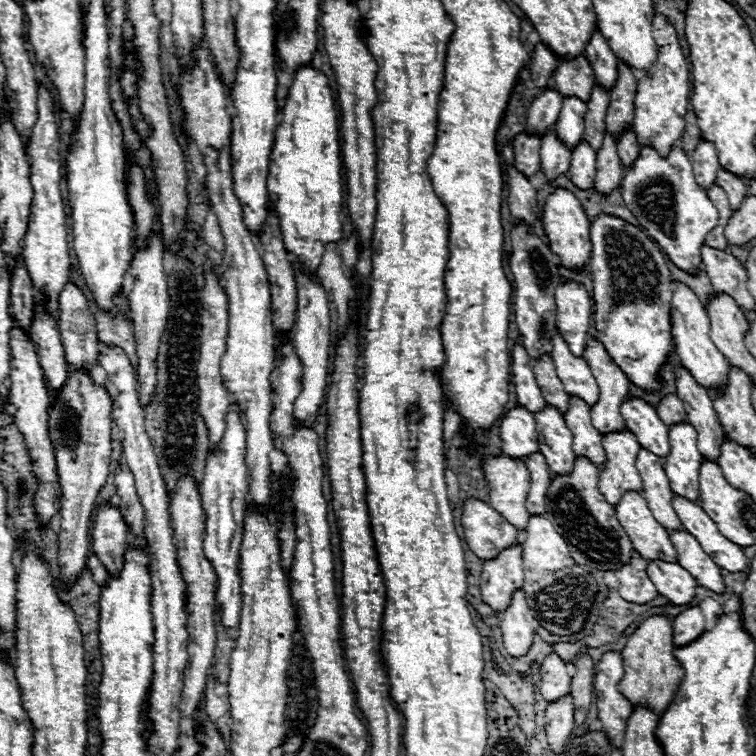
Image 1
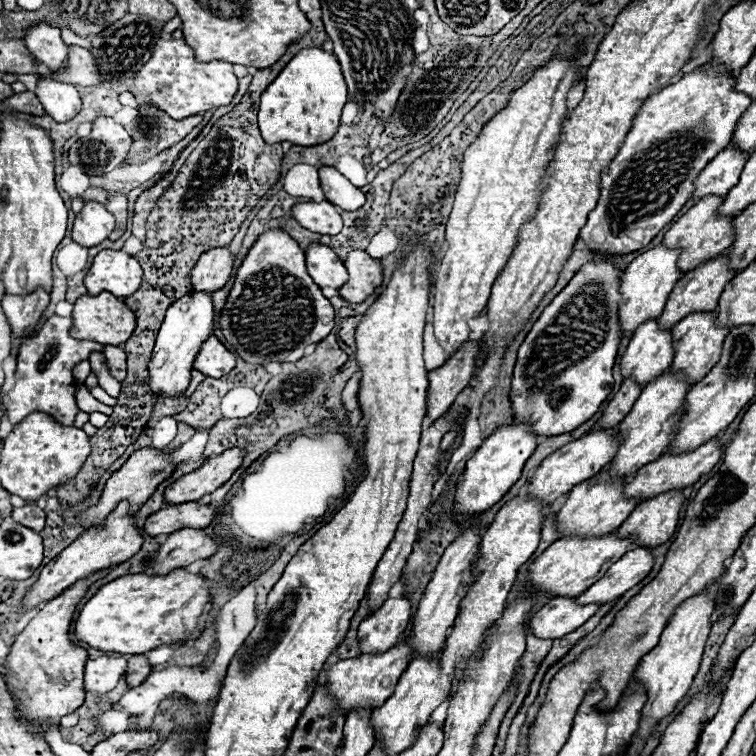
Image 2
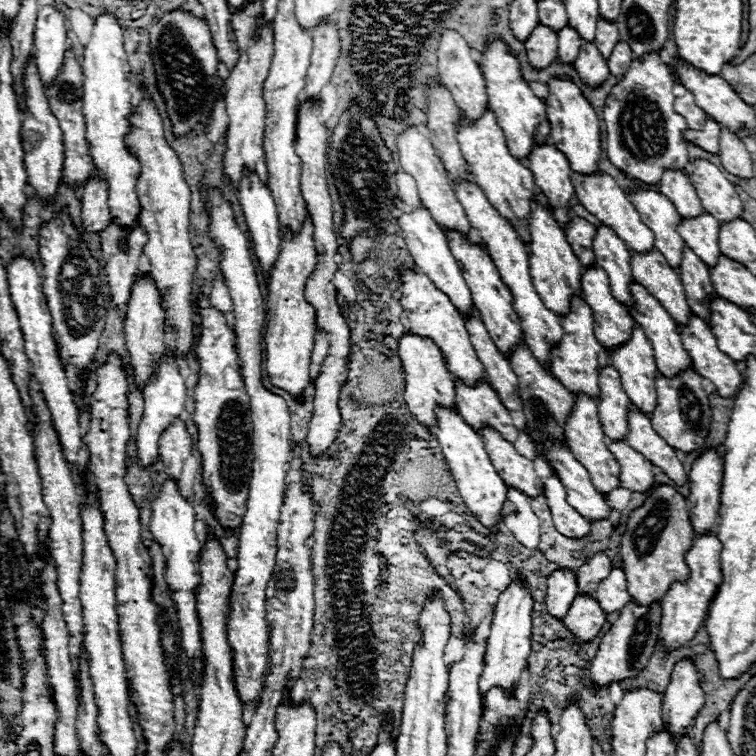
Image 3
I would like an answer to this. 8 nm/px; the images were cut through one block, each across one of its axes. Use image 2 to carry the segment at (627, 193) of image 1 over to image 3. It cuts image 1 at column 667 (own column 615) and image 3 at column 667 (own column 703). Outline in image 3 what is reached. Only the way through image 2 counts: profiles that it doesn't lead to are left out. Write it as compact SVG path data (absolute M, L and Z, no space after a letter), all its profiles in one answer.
M648 54L630 64L624 78L620 78L608 94L604 106L608 160L628 178L648 186L658 186L664 170L684 170L690 162L686 140L682 136L688 124L686 118L672 108L676 100L672 88L674 80L670 66L660 62L658 54Z

